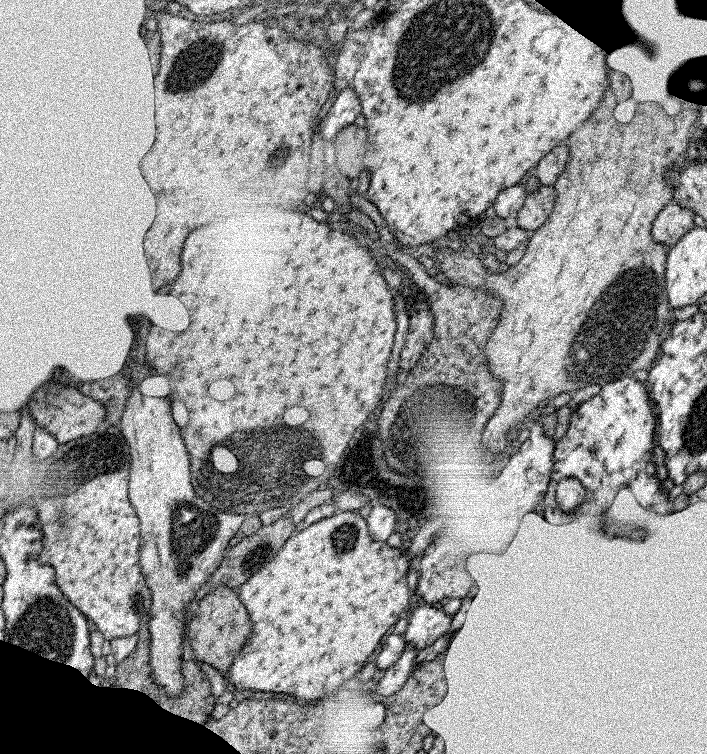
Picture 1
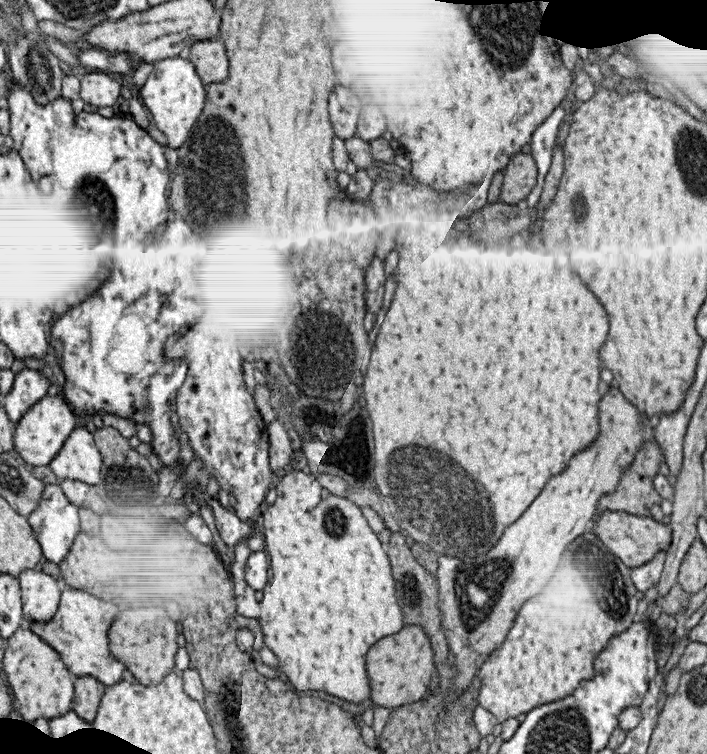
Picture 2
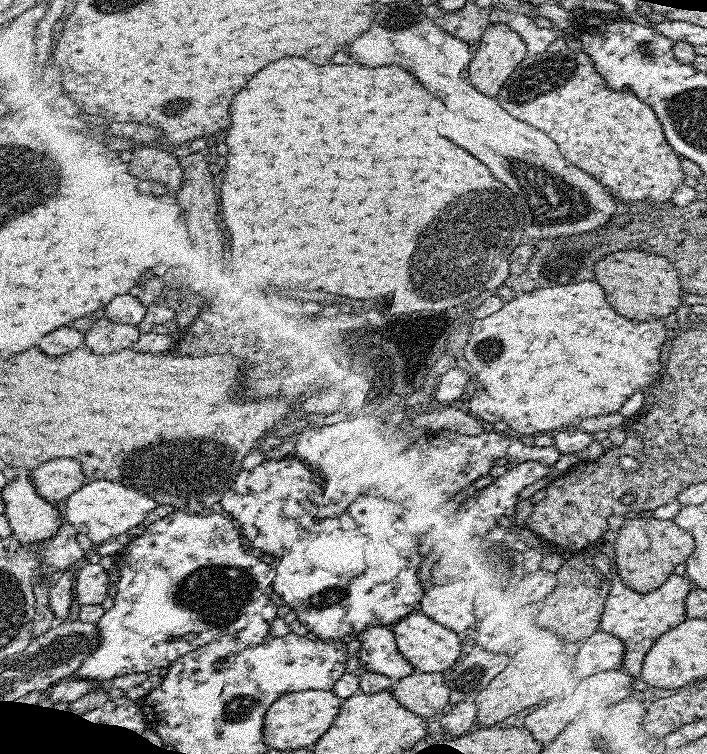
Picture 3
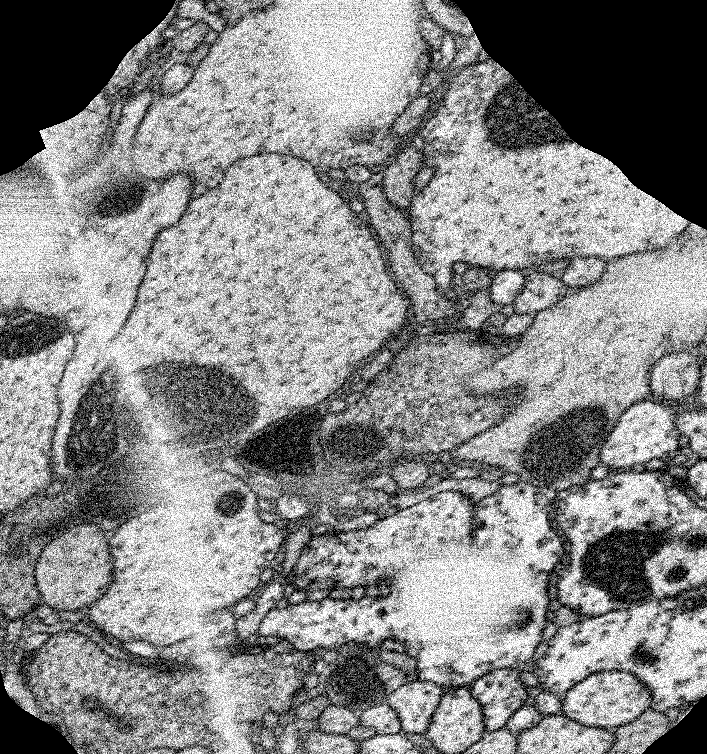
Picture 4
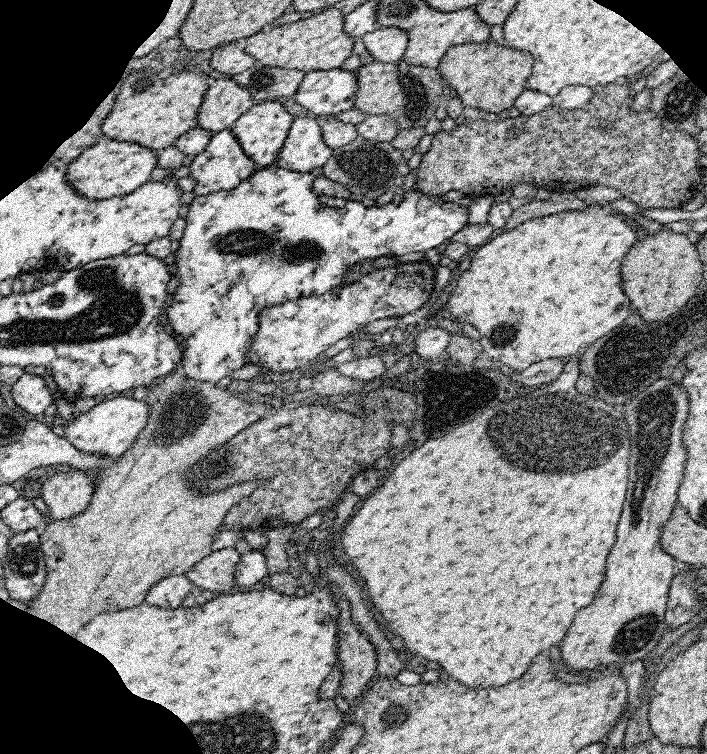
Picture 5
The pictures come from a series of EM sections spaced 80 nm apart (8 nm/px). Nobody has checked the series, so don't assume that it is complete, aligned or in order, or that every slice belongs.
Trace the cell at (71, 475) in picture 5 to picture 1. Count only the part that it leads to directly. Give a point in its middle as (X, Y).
(670, 224)

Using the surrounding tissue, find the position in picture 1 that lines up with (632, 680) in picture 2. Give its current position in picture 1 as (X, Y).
(10, 541)

